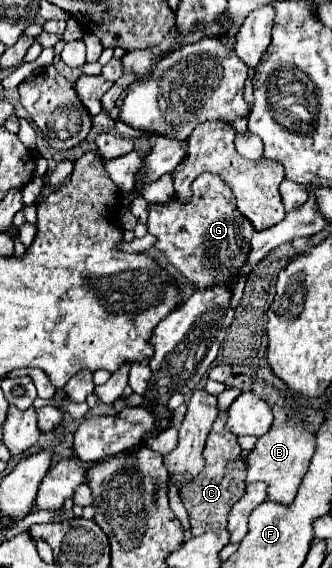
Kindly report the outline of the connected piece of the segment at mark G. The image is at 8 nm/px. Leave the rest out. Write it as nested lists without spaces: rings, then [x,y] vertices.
[[[196,177],[190,199],[172,197],[168,203],[150,203],[146,227],[148,233],[156,237],[154,249],[164,253],[166,261],[188,279],[194,291],[228,287],[232,309],[236,309],[248,279],[248,275],[240,275],[240,269],[248,263],[248,255],[252,251],[250,239],[256,229],[238,211],[232,191],[228,191],[228,185],[220,177]]]

